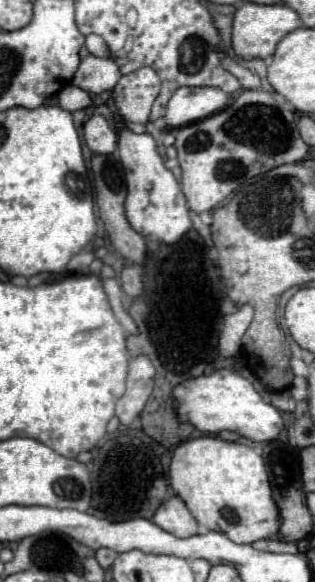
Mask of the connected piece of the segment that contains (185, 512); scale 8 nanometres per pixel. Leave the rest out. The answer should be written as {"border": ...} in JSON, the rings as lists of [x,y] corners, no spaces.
{"border":[[[177,495],[165,499],[151,521],[175,537],[191,537],[201,531],[199,523]]]}

